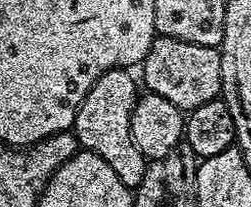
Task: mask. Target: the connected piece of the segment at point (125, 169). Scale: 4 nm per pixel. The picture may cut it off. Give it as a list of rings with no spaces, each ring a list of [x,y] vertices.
[[[127,68],[110,70],[97,80],[97,84],[93,84],[93,88],[79,105],[73,133],[82,149],[101,156],[101,160],[105,160],[105,164],[109,164],[109,168],[117,172],[121,184],[134,188],[141,184],[141,180],[145,180],[148,159],[144,158],[131,135],[131,117],[137,101],[137,78],[131,74],[134,73]]]

